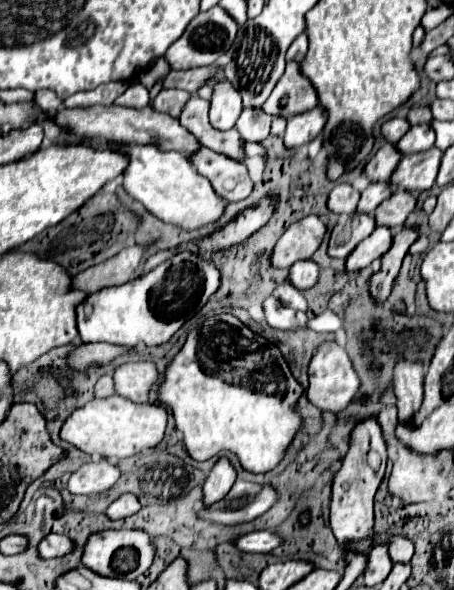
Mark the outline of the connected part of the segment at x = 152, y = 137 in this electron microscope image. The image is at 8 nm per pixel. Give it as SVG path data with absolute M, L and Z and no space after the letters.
M92 105L92 107L76 107L76 109L60 109L54 113L54 121L62 129L74 135L86 135L86 137L96 137L102 141L118 141L118 143L134 143L134 145L156 145L158 149L164 151L180 151L188 159L198 153L202 147L198 139L182 129L180 121L176 117L170 117L166 113L158 113L150 107L142 109L128 109L128 107L118 107L118 105Z

